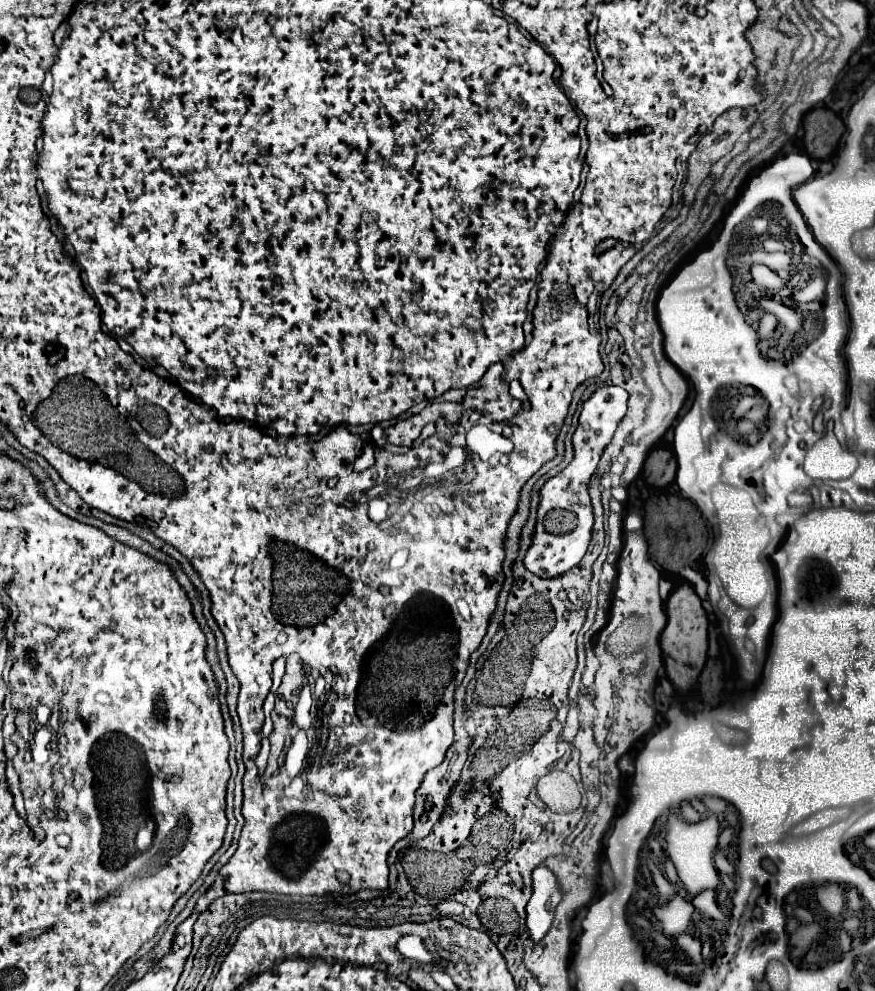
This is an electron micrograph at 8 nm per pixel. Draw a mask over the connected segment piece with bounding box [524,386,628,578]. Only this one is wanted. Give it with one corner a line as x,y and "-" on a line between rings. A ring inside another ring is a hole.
600,386
582,406
578,428
574,432
574,460
554,478
550,478
540,490
538,520
532,536
532,544
524,556
524,566
528,572
540,578
556,578
574,568
590,544
592,534
592,504
588,496
588,482
594,474
604,446
612,440
618,422
626,414
628,392
618,386

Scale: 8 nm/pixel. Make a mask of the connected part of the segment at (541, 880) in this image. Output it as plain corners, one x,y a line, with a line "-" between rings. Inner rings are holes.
542,866
532,872
532,890
534,892
526,904
526,930
528,938
538,942
548,934
554,918
554,908
562,896
554,874

